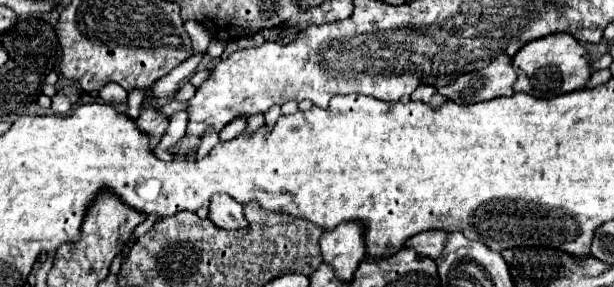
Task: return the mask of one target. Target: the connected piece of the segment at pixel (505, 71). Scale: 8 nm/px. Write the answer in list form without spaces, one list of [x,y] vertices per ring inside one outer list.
[[[500,54],[484,70],[460,74],[460,78],[456,78],[454,82],[438,88],[438,94],[456,104],[476,104],[498,96],[514,94],[512,90],[514,82],[516,72],[512,68],[512,60],[506,54]]]

